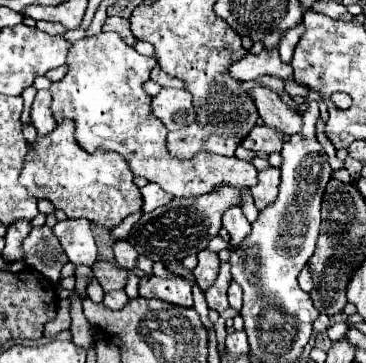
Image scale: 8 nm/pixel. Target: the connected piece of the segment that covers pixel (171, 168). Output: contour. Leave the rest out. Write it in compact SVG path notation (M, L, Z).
M100 32L74 42L66 66L66 76L50 86L52 116L56 122L74 120L76 142L86 152L118 152L128 162L134 176L144 176L172 196L182 198L214 192L214 188L222 184L234 188L254 188L258 184L258 172L246 160L212 152L198 152L190 160L180 160L168 152L168 130L152 116L152 98L142 88L150 78L150 70L156 66L156 58L138 54L133 46L124 44L116 32Z

